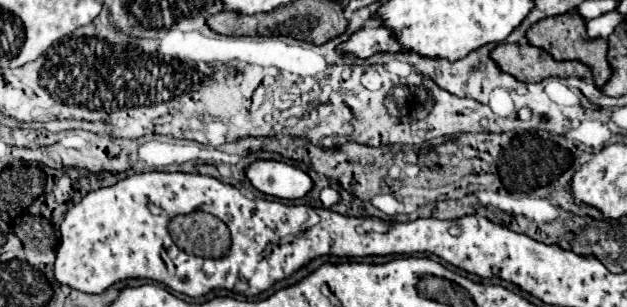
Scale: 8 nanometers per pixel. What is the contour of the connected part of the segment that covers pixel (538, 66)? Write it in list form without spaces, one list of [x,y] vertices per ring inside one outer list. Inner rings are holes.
[[[499,44],[491,52],[491,58],[501,66],[501,70],[523,82],[539,82],[549,76],[591,78],[591,68],[587,64],[581,64],[579,60],[553,60],[549,52],[531,44]]]

